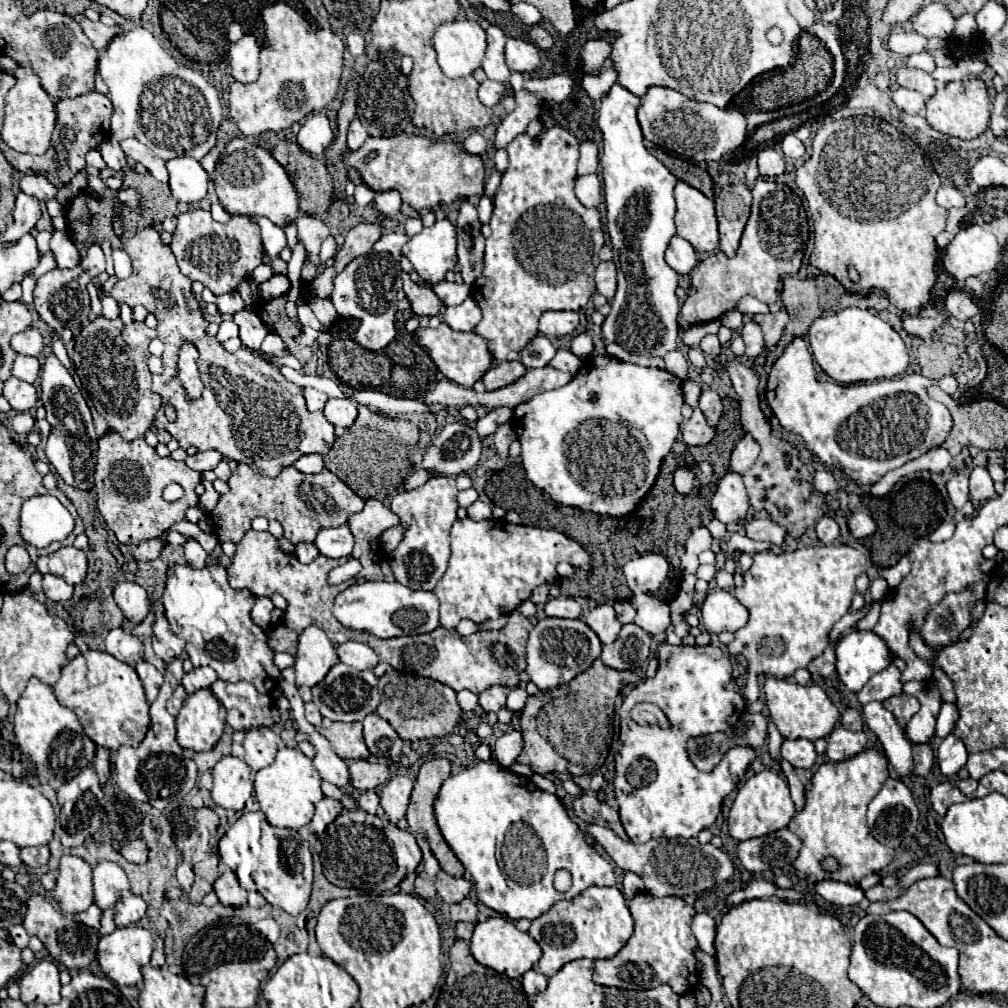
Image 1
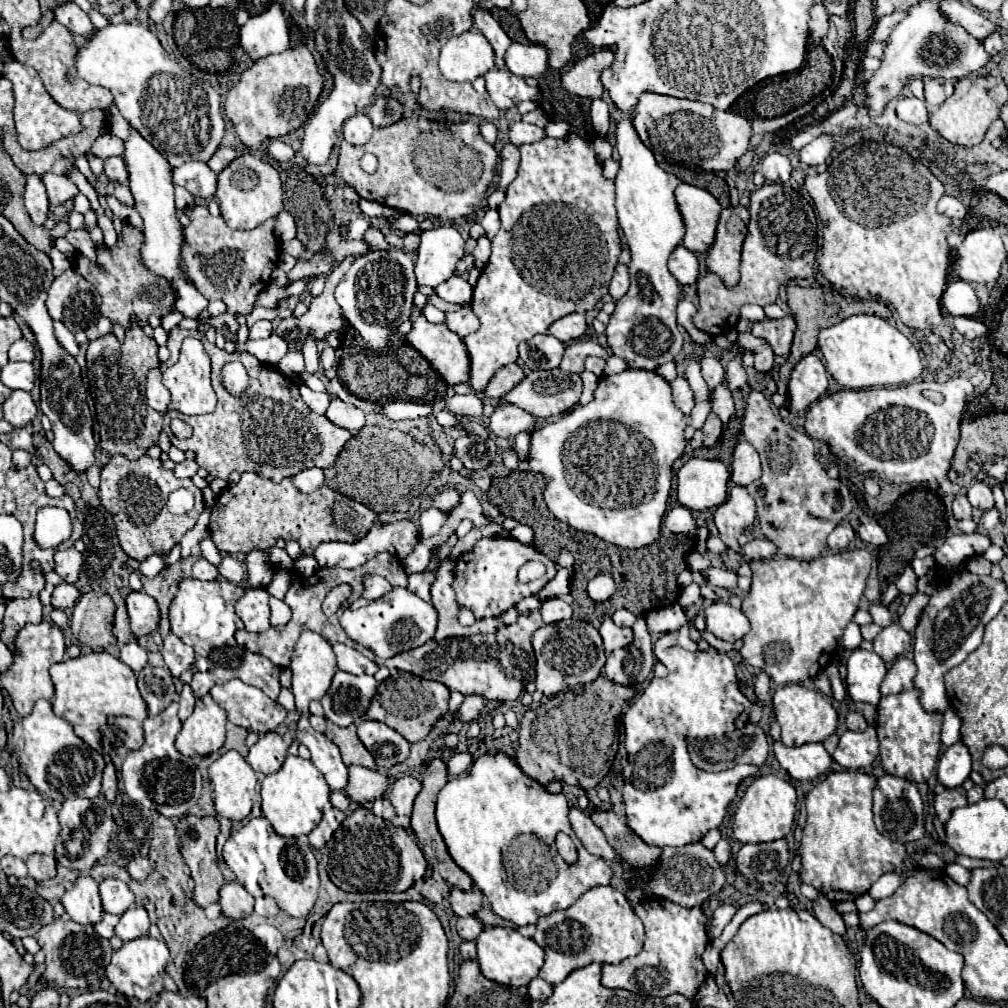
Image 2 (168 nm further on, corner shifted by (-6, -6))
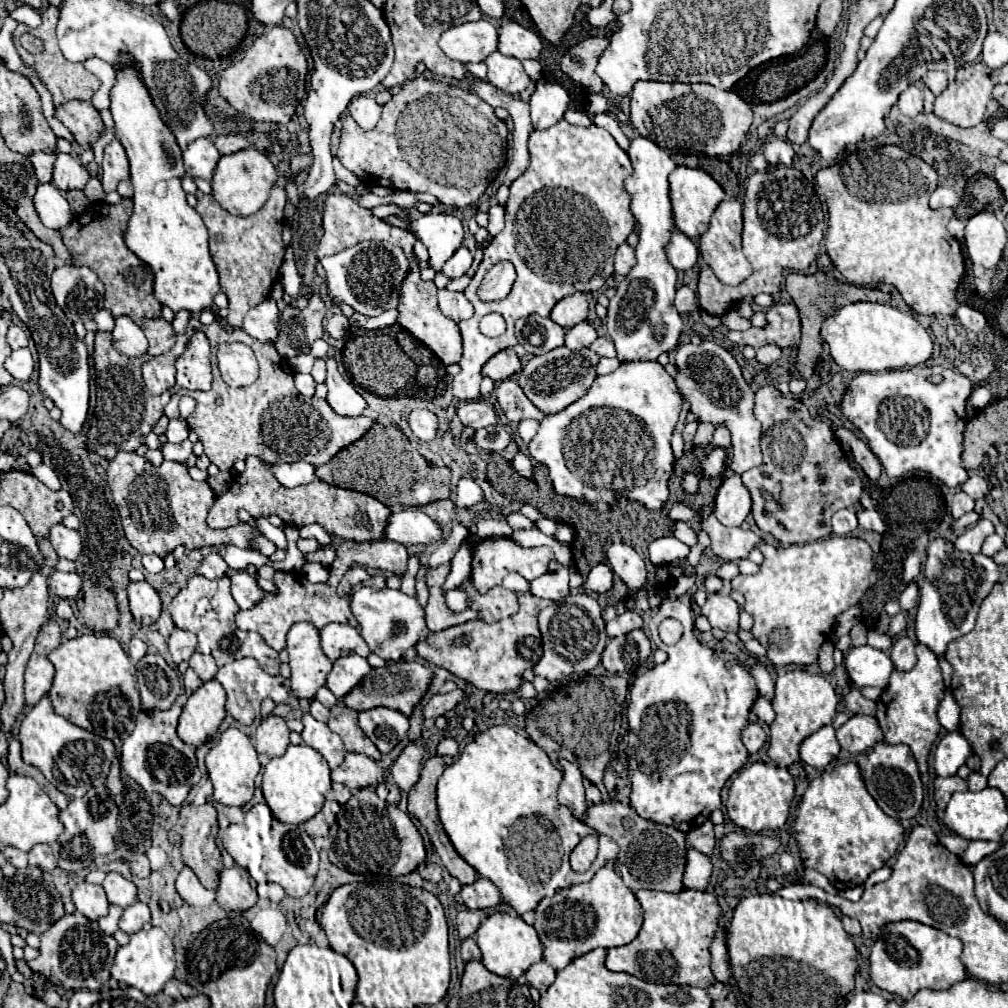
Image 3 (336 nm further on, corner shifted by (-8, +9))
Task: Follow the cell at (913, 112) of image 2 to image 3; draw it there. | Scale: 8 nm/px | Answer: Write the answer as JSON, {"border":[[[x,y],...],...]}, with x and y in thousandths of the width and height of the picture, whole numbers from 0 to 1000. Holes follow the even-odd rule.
{"border":[[[902,84],[894,94],[892,94],[892,100],[890,100],[892,108],[896,114],[902,114],[902,116],[908,116],[910,112],[916,110],[916,90],[912,84]]]}

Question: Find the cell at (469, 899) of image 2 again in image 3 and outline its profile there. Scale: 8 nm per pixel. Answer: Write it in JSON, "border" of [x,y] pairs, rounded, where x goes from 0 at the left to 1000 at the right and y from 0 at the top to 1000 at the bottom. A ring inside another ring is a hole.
{"border":[[[475,870],[467,878],[459,878],[455,888],[465,902],[483,902],[483,900],[491,900],[497,896],[497,888],[493,880],[481,870]]]}

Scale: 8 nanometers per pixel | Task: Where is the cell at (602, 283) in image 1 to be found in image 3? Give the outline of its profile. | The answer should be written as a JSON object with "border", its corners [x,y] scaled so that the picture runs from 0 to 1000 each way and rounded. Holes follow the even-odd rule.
{"border":[[[618,241],[610,253],[610,271],[620,275],[628,267],[628,263],[630,263],[630,249],[622,241]]]}

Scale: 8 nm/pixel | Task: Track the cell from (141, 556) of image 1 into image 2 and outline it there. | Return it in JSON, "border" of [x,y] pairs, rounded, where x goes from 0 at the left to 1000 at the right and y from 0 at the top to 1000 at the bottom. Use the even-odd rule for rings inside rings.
{"border":[[[152,550],[152,552],[148,552],[144,558],[140,558],[138,567],[140,567],[144,573],[152,573],[152,571],[156,571],[162,563],[164,563],[164,552]]]}

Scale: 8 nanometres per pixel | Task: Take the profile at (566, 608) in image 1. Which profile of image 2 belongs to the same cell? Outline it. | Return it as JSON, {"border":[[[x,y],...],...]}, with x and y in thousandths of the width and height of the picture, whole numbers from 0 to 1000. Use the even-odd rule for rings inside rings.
{"border":[[[545,593],[537,597],[537,611],[541,619],[549,619],[555,615],[564,615],[566,613],[566,601],[561,599],[557,593]]]}

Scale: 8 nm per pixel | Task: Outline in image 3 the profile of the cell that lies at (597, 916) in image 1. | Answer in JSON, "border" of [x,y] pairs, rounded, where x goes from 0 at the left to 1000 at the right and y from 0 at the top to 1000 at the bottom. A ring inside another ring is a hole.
{"border":[[[596,860],[584,876],[568,878],[551,886],[547,892],[541,890],[531,900],[531,924],[539,936],[539,951],[557,963],[570,949],[576,949],[592,939],[616,939],[626,936],[638,918],[638,902],[632,890],[618,872],[604,860]]]}

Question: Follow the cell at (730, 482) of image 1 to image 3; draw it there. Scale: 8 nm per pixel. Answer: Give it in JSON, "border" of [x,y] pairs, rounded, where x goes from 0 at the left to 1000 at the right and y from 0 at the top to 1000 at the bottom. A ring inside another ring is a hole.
{"border":[[[733,471],[721,473],[709,493],[709,511],[721,523],[733,523],[745,509],[745,491]]]}

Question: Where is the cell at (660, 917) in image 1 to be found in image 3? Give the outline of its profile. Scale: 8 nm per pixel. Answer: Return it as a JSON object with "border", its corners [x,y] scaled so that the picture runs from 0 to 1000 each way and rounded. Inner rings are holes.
{"border":[[[638,882],[630,888],[638,898],[638,920],[624,938],[602,941],[600,959],[604,963],[624,965],[644,975],[703,979],[709,973],[703,961],[703,936],[713,920],[715,908],[709,888],[688,882],[676,882],[674,886]]]}

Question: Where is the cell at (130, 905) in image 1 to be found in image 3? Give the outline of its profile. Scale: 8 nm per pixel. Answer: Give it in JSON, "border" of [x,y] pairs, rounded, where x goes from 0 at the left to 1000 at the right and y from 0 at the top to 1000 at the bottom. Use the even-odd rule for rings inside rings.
{"border":[[[140,894],[124,900],[120,912],[118,912],[118,922],[124,924],[126,928],[132,928],[136,926],[138,922],[142,922],[144,918],[148,918],[150,914],[150,906],[148,906],[148,900]]]}

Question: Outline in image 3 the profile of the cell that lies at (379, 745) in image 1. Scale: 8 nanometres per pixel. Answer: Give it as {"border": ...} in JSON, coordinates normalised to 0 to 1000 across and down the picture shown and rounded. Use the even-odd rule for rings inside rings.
{"border":[[[372,701],[356,707],[356,721],[372,737],[372,741],[382,749],[406,727],[406,713],[384,701]]]}

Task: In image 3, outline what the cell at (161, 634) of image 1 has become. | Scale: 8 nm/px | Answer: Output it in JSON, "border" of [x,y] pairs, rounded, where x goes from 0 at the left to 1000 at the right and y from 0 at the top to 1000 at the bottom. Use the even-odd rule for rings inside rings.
{"border":[[[174,624],[168,632],[168,648],[176,660],[180,656],[188,656],[189,650],[193,648],[193,642],[195,642],[195,632],[184,624]]]}

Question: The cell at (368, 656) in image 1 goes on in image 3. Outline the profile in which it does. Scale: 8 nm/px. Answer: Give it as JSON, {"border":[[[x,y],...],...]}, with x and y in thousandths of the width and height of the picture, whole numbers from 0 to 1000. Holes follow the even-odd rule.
{"border":[[[328,618],[318,624],[318,640],[326,656],[332,656],[340,650],[350,650],[350,648],[358,652],[368,650],[368,644],[358,632],[358,628],[352,622],[338,620],[338,618]]]}

